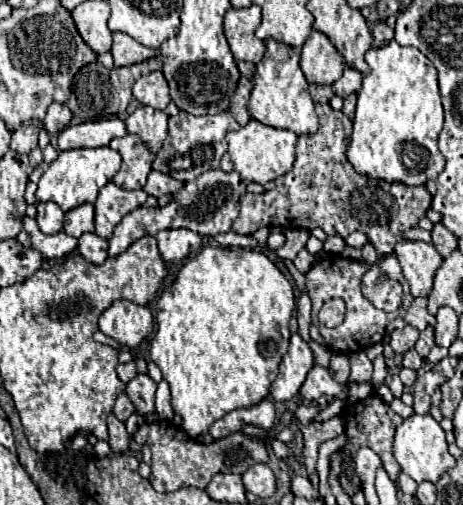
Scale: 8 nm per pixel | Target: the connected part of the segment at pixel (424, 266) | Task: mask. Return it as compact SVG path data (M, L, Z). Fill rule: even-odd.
M400 242L396 244L396 258L402 266L402 274L410 284L412 296L428 296L442 256L432 244L426 242Z

